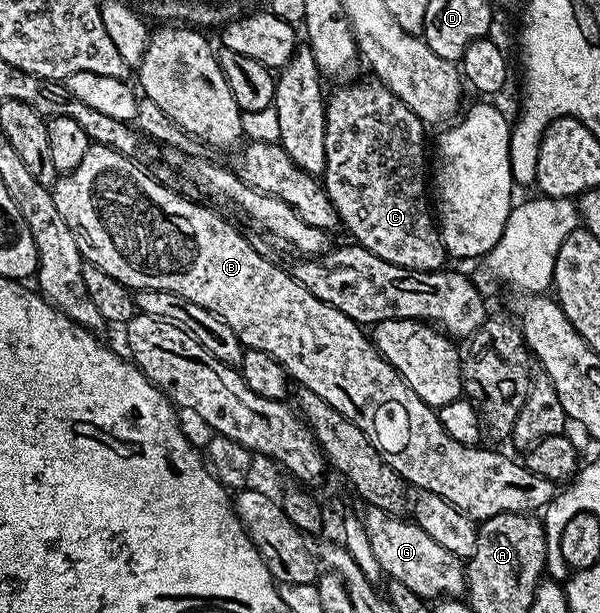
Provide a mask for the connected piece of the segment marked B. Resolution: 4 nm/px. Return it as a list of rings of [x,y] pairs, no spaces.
[[[92,144],[92,146],[89,148],[89,152],[85,152],[85,160],[81,160],[81,164],[77,167],[76,170],[71,171],[70,174],[62,175],[54,183],[53,186],[53,193],[55,196],[55,203],[57,204],[57,212],[61,212],[61,220],[65,220],[65,224],[69,224],[69,228],[72,230],[73,233],[75,233],[75,239],[77,240],[77,244],[79,245],[79,251],[83,254],[83,260],[84,262],[91,262],[93,263],[97,268],[101,268],[101,272],[105,272],[109,276],[113,276],[113,280],[117,280],[122,286],[127,287],[128,290],[134,292],[136,290],[144,290],[145,288],[157,288],[158,290],[164,290],[165,292],[173,292],[177,296],[185,296],[185,300],[193,300],[193,304],[201,304],[201,308],[209,308],[209,312],[213,312],[220,318],[221,320],[225,320],[225,324],[229,324],[229,328],[233,328],[233,332],[237,336],[237,340],[241,345],[243,345],[244,348],[249,350],[260,350],[261,352],[265,352],[269,356],[273,356],[273,360],[277,360],[279,363],[282,364],[283,369],[287,371],[288,375],[292,379],[295,378],[300,387],[303,387],[305,389],[308,389],[309,392],[316,393],[317,396],[321,398],[321,400],[325,400],[326,404],[331,405],[333,408],[337,410],[337,412],[341,413],[342,416],[345,416],[345,418],[349,421],[352,421],[353,424],[358,426],[358,428],[361,428],[361,432],[365,434],[365,436],[368,437],[368,440],[372,442],[372,444],[376,447],[376,449],[379,450],[379,455],[390,465],[393,469],[396,470],[396,472],[400,475],[400,477],[403,478],[403,480],[410,484],[412,487],[415,485],[415,488],[418,488],[419,490],[428,490],[429,492],[433,492],[437,496],[441,496],[445,500],[449,500],[449,504],[453,504],[458,508],[458,510],[463,511],[464,514],[468,514],[469,517],[476,519],[476,520],[482,520],[485,518],[492,518],[493,516],[497,516],[498,514],[530,514],[532,512],[539,512],[542,511],[546,506],[551,503],[552,498],[555,497],[557,493],[557,486],[556,483],[550,482],[548,478],[542,478],[541,476],[537,476],[526,464],[524,464],[522,461],[514,462],[511,458],[506,458],[503,454],[498,454],[495,450],[482,450],[482,445],[476,444],[474,446],[466,446],[465,444],[461,444],[457,440],[453,440],[453,436],[449,436],[449,432],[445,432],[445,428],[441,424],[441,420],[439,419],[439,415],[437,413],[436,407],[430,406],[429,404],[425,404],[425,400],[421,400],[421,396],[417,396],[417,392],[413,392],[413,388],[409,388],[409,384],[405,384],[405,380],[399,375],[395,369],[391,367],[390,364],[383,359],[382,356],[379,354],[379,349],[375,347],[375,343],[371,341],[370,337],[365,333],[364,327],[360,325],[360,323],[354,322],[352,318],[349,316],[345,316],[341,312],[337,312],[337,308],[333,308],[329,304],[325,304],[321,300],[317,300],[317,296],[313,296],[308,292],[308,290],[305,289],[305,287],[300,284],[297,279],[292,276],[290,273],[287,274],[283,270],[278,270],[277,267],[274,266],[273,263],[270,262],[270,257],[258,254],[256,250],[253,249],[253,247],[250,244],[250,241],[246,237],[242,238],[241,235],[239,235],[239,230],[235,226],[230,226],[229,223],[226,222],[225,219],[222,218],[219,214],[214,214],[213,211],[210,210],[207,206],[198,206],[195,202],[190,202],[189,199],[186,198],[183,194],[174,194],[173,191],[171,191],[172,187],[170,185],[164,184],[154,173],[146,174],[144,167],[140,165],[140,163],[137,163],[133,161],[131,158],[125,157],[121,152],[117,152],[113,148],[109,148],[108,146],[97,146]]]

